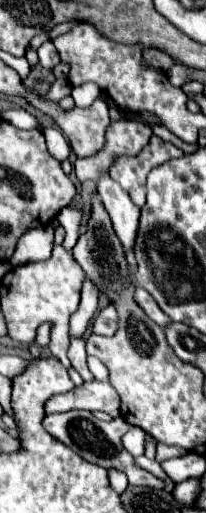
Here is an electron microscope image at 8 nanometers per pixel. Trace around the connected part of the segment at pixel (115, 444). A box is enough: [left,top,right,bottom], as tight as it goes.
[43,410,164,490]

